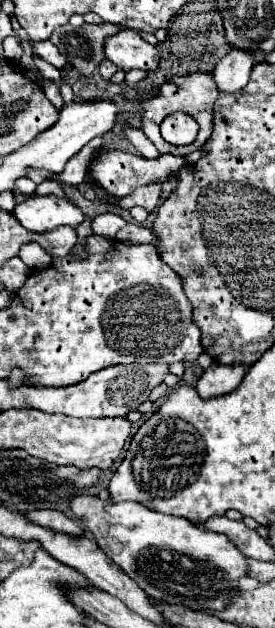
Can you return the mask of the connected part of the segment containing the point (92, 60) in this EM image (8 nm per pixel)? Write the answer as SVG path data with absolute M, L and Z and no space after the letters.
M65 25L55 29L49 41L57 45L61 55L67 57L67 61L81 71L85 77L93 75L93 69L105 59L103 53L103 41L109 35L115 35L121 27L117 25L83 25L83 27L73 27Z

